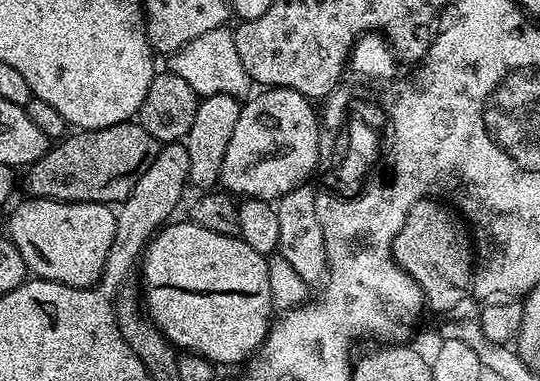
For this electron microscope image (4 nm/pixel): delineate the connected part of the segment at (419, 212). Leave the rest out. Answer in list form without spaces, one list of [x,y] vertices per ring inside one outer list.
[[[438,199],[415,201],[397,235],[391,244],[391,257],[411,278],[423,293],[423,300],[428,310],[451,315],[455,305],[462,303],[473,289],[473,241],[465,228],[464,222],[444,202]]]

